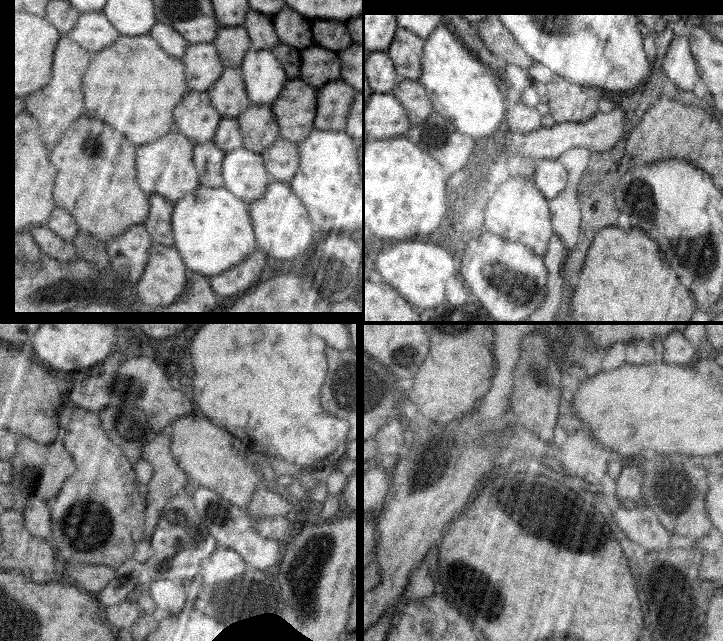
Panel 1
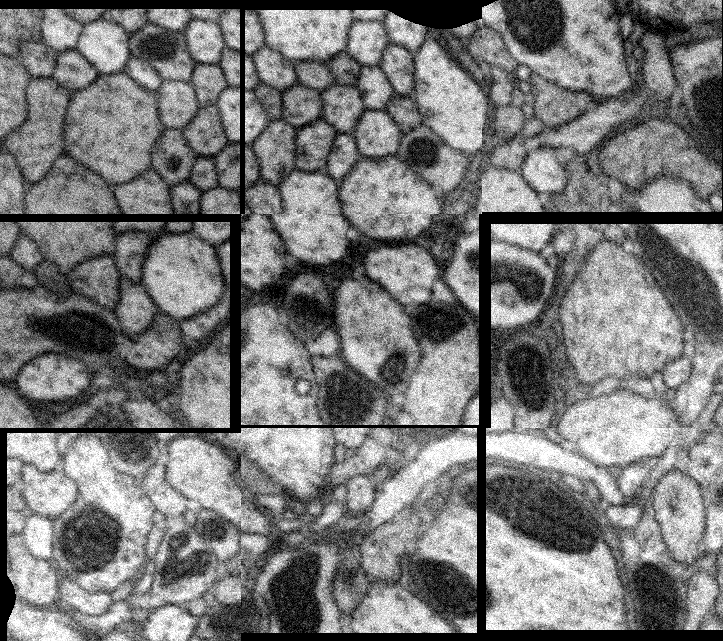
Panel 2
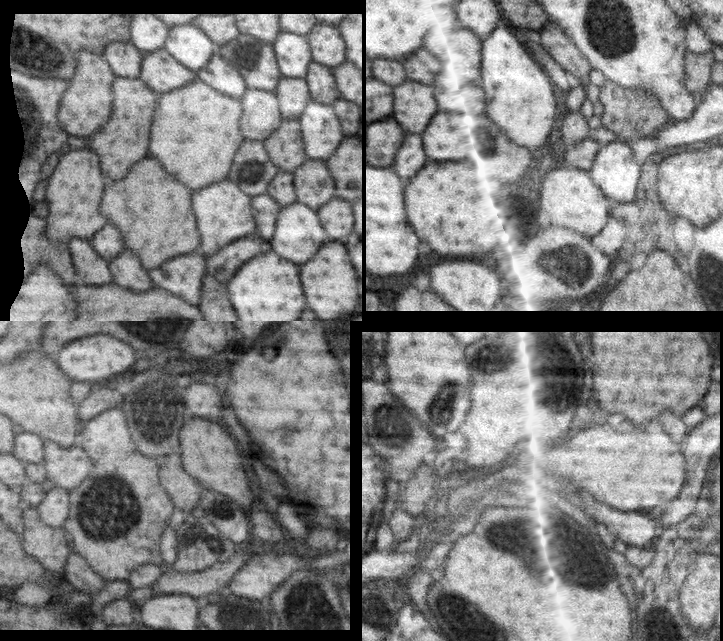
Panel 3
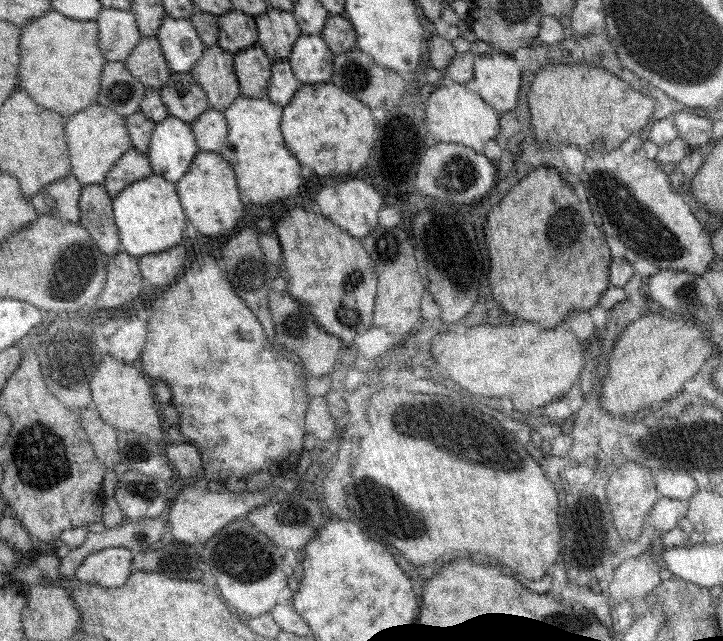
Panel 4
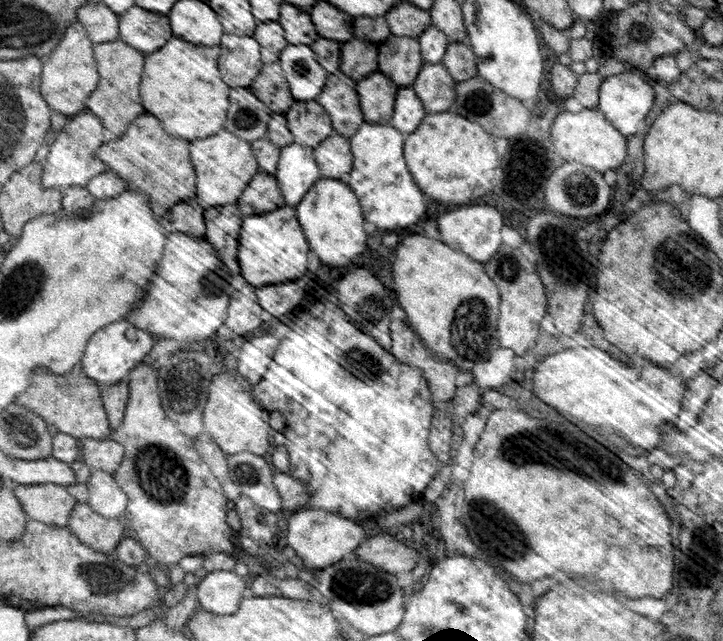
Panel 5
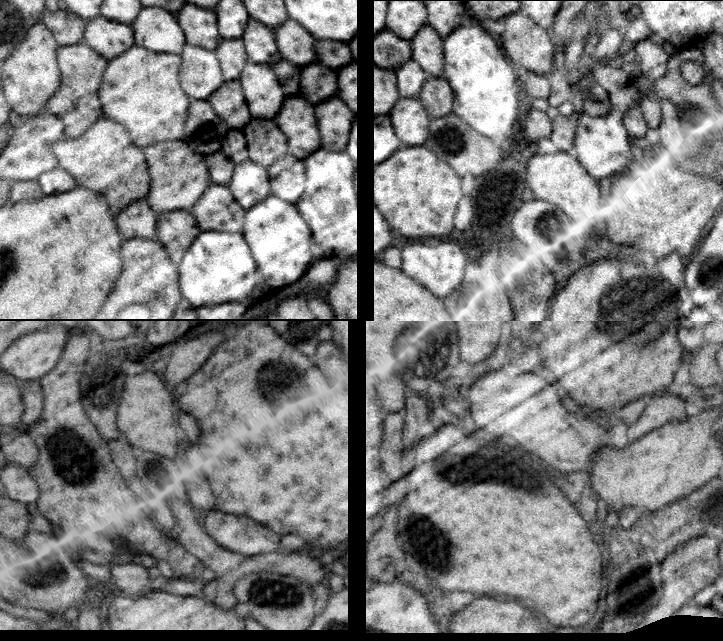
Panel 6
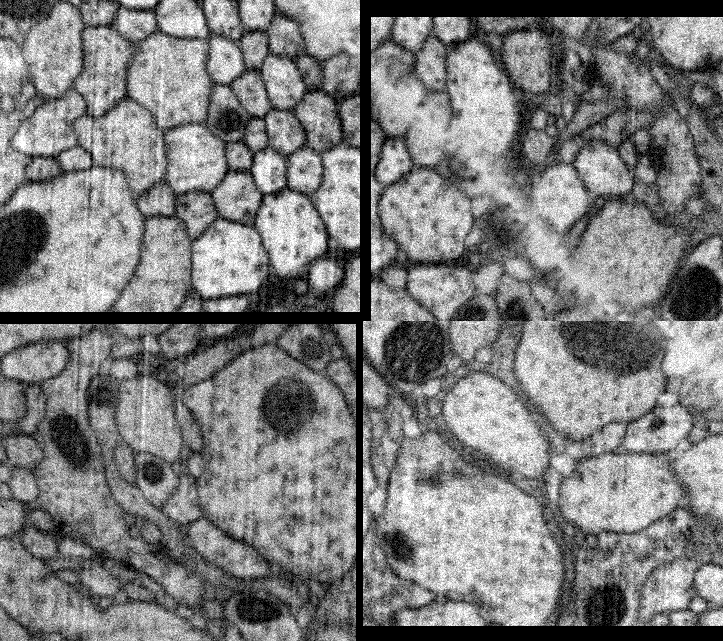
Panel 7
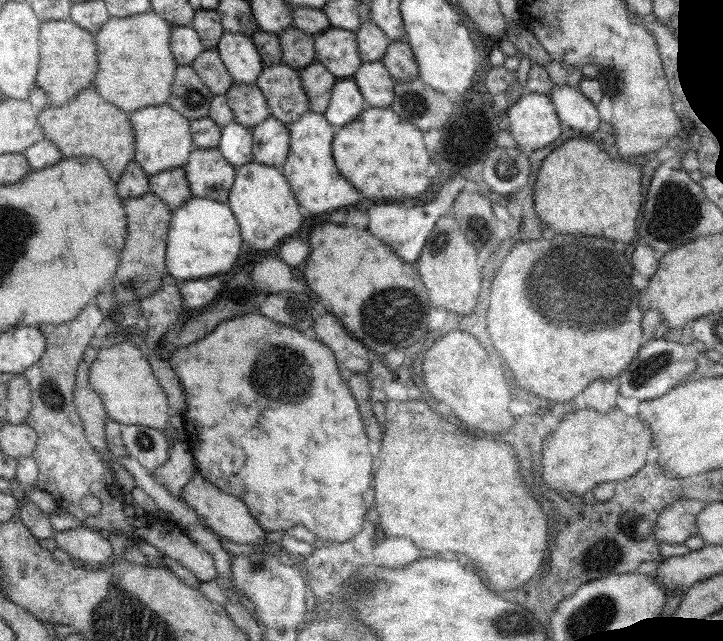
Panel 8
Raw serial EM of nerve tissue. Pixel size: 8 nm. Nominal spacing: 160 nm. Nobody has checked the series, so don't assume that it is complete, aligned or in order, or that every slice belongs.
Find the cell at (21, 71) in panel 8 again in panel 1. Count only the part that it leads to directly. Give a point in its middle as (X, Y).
(28, 67)

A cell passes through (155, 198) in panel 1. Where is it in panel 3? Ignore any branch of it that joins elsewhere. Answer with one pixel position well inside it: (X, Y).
(225, 264)

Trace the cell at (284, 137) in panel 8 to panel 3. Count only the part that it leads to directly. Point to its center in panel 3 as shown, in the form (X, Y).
(336, 216)

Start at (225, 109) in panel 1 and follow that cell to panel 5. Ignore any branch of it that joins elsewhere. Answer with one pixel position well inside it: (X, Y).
(270, 87)

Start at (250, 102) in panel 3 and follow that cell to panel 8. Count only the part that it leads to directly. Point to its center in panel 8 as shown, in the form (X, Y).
(186, 46)

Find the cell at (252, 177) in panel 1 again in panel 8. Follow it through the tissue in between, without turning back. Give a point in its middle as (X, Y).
(236, 145)

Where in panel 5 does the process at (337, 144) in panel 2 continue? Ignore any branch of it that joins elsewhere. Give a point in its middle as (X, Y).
(409, 111)

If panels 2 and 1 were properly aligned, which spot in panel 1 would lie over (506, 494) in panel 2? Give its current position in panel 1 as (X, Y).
(511, 492)

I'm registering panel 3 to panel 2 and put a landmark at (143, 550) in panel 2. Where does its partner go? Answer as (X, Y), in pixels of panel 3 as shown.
(159, 535)

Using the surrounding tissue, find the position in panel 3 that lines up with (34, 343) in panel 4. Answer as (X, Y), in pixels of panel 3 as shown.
(121, 384)

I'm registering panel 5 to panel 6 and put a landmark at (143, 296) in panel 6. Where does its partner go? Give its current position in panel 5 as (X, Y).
(204, 286)

